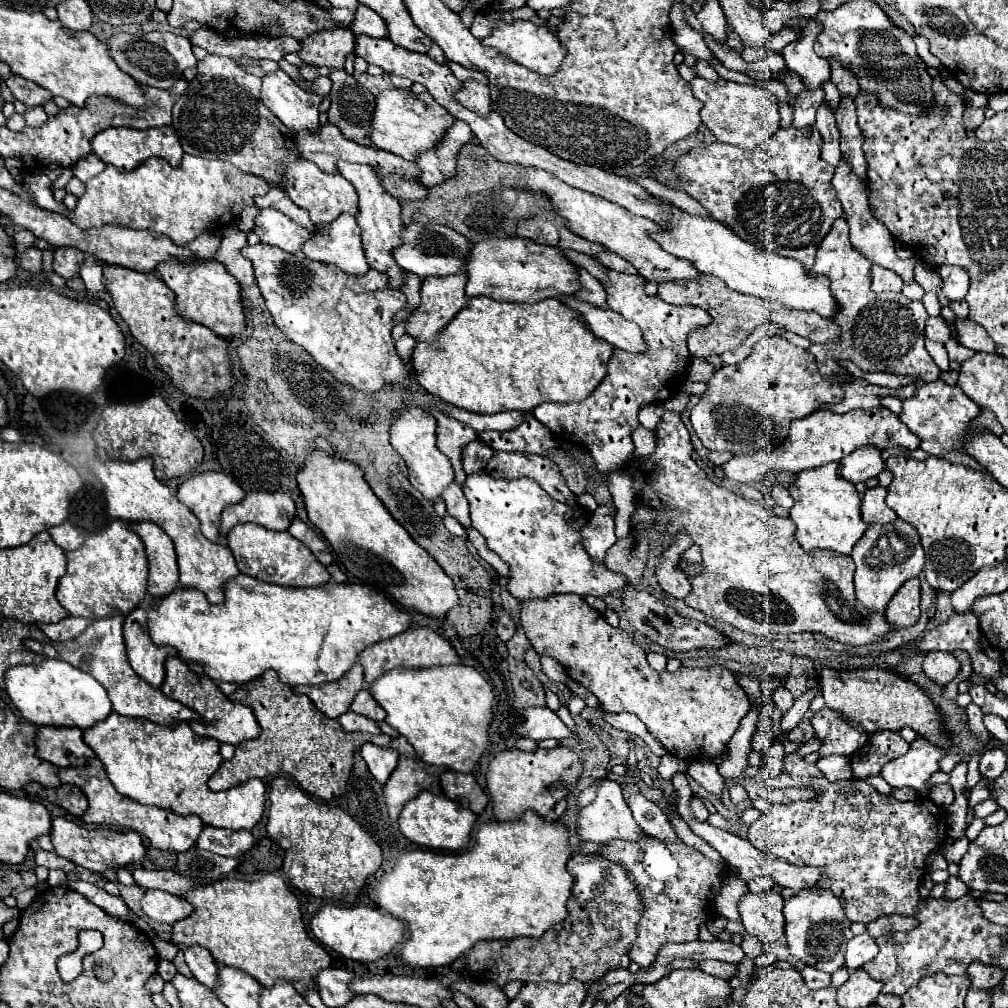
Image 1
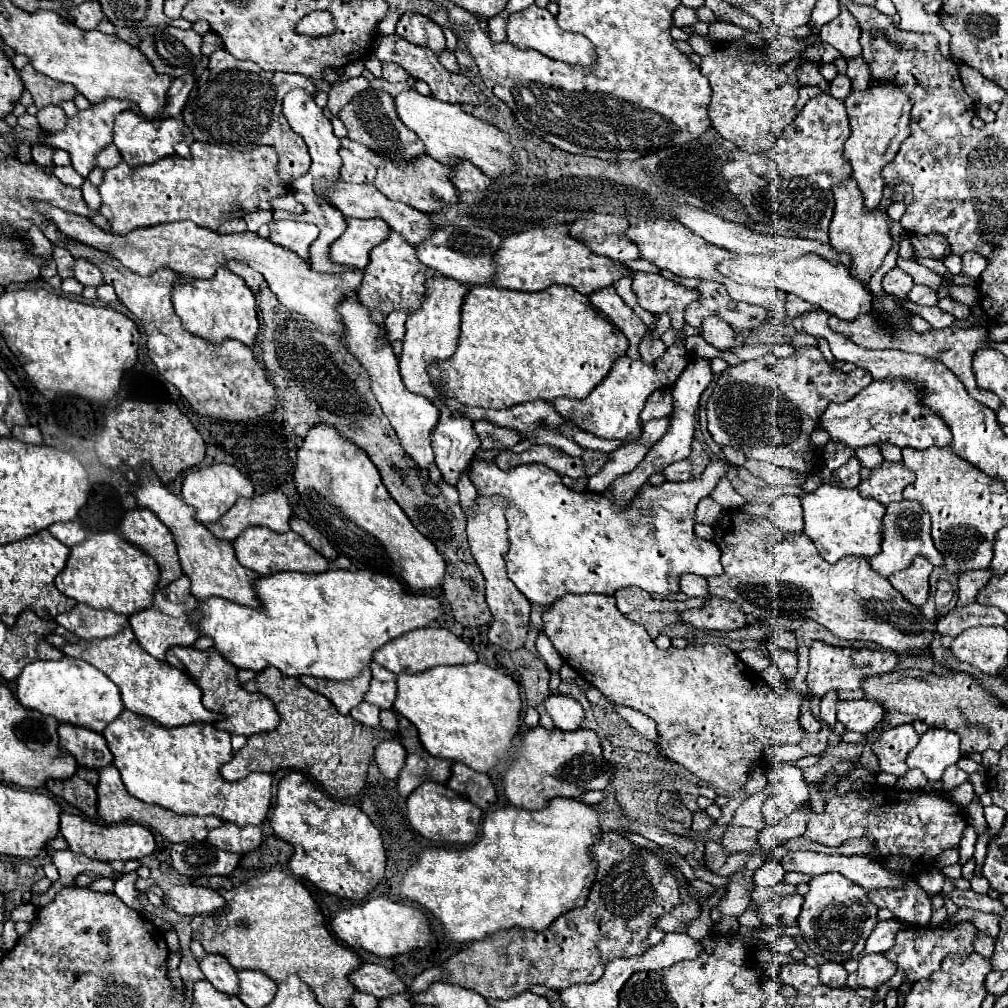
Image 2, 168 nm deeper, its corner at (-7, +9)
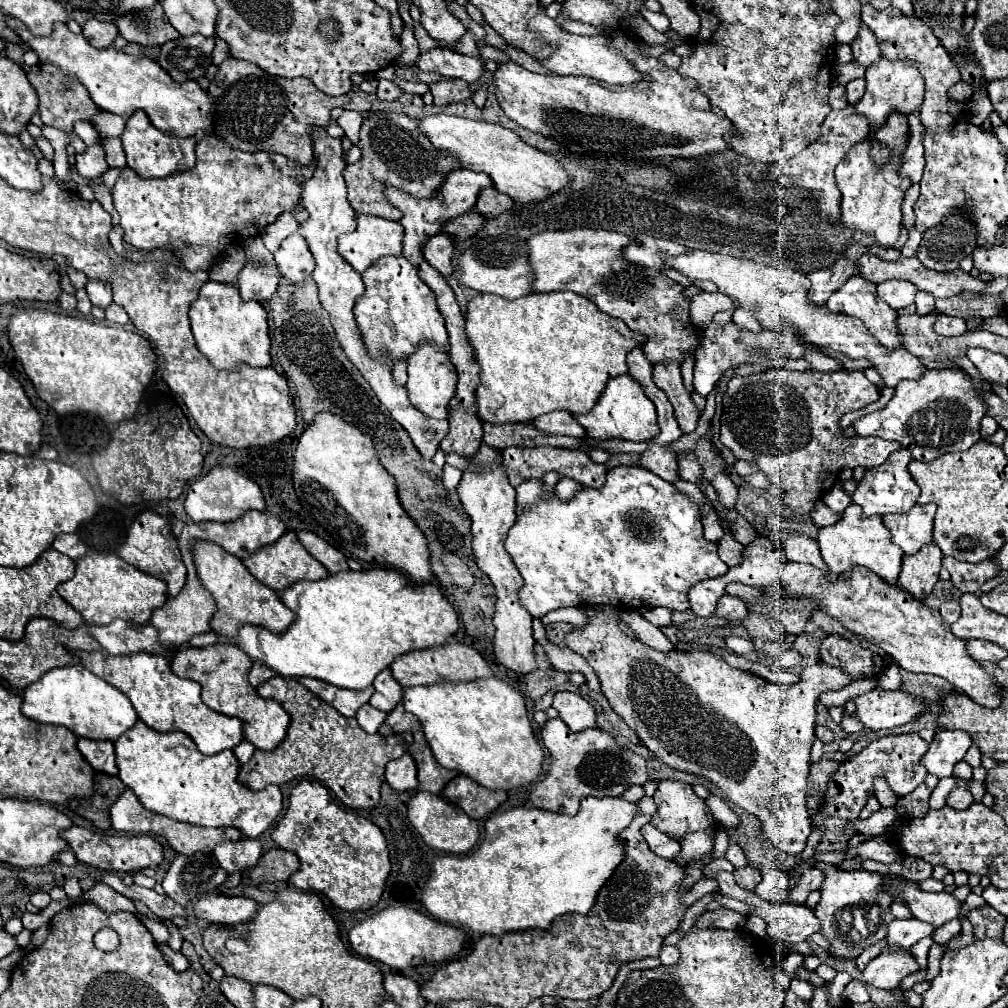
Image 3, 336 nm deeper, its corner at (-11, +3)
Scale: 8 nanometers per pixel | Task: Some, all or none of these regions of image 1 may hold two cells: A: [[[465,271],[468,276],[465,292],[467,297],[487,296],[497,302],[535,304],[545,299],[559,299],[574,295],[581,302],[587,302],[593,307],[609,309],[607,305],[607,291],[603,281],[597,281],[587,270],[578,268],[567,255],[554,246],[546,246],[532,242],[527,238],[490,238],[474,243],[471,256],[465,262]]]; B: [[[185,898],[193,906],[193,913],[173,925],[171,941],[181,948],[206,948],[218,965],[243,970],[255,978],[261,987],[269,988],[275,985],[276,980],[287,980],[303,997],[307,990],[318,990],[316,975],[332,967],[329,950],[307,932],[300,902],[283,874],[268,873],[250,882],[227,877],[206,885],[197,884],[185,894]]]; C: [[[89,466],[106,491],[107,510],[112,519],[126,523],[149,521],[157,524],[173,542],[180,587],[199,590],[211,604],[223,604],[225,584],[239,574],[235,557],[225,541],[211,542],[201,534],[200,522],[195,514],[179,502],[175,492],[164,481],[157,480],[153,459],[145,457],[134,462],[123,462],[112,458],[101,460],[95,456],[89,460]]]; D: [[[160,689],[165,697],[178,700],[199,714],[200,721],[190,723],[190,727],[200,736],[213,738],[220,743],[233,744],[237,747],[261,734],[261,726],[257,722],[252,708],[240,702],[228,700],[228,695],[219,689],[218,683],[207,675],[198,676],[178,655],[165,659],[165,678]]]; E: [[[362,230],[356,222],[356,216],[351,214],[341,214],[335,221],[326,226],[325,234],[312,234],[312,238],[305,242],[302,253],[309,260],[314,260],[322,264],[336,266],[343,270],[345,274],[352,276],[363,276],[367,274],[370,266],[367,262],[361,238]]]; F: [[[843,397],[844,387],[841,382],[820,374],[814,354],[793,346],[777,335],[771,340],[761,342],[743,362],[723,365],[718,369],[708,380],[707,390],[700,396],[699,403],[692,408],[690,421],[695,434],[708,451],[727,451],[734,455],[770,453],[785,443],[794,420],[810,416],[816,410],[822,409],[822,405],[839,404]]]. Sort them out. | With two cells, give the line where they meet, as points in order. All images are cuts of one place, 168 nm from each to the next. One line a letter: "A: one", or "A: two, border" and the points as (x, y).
A: two, border (578, 268), (581, 288), (574, 295)
B: one
C: one
D: one
E: one
F: one

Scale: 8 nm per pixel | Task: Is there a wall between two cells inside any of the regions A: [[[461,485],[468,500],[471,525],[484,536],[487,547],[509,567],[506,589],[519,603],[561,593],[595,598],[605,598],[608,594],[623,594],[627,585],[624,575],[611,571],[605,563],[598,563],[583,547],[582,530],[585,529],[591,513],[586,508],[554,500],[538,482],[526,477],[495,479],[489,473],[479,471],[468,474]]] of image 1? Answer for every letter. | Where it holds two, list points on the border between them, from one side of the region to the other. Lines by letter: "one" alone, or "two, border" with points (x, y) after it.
A: one

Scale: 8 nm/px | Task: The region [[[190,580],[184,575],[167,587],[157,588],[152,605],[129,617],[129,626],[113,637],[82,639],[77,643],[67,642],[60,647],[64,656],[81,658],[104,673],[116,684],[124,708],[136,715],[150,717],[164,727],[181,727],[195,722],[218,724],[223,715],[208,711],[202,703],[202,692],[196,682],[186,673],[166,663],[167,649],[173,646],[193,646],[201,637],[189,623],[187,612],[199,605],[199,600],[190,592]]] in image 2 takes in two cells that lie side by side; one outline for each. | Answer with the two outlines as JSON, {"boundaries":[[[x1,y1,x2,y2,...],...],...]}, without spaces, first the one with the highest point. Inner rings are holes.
{"boundaries":[[[184,575,167,587,157,588,152,598,152,605,144,611,129,617,129,627,142,649,157,661,166,659,167,649,173,646,193,646,201,637,189,623,187,612,199,605,199,600,190,592,190,580]],[[129,626,124,627,113,637,97,640,82,639,77,643,66,641,59,649,64,656,81,658,104,673,118,687,124,708,136,715,150,717,169,728,195,722,218,724,223,720,223,715,206,709,201,701,202,692,196,682,186,673,170,667,166,660,157,661,146,653]]]}

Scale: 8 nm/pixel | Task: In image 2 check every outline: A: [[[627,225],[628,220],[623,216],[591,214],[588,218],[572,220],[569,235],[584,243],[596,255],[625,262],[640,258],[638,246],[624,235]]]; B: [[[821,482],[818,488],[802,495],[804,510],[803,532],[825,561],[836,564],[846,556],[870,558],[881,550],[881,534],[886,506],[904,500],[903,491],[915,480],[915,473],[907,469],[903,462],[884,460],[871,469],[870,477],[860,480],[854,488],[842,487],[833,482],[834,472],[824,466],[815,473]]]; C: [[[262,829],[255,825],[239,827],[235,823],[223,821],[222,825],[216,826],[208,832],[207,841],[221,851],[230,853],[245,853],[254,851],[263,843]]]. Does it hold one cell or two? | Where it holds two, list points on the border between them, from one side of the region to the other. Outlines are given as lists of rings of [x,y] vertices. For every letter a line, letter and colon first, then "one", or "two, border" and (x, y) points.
A: one
B: two, border (857, 487), (862, 495), (871, 496), (885, 506)
C: one

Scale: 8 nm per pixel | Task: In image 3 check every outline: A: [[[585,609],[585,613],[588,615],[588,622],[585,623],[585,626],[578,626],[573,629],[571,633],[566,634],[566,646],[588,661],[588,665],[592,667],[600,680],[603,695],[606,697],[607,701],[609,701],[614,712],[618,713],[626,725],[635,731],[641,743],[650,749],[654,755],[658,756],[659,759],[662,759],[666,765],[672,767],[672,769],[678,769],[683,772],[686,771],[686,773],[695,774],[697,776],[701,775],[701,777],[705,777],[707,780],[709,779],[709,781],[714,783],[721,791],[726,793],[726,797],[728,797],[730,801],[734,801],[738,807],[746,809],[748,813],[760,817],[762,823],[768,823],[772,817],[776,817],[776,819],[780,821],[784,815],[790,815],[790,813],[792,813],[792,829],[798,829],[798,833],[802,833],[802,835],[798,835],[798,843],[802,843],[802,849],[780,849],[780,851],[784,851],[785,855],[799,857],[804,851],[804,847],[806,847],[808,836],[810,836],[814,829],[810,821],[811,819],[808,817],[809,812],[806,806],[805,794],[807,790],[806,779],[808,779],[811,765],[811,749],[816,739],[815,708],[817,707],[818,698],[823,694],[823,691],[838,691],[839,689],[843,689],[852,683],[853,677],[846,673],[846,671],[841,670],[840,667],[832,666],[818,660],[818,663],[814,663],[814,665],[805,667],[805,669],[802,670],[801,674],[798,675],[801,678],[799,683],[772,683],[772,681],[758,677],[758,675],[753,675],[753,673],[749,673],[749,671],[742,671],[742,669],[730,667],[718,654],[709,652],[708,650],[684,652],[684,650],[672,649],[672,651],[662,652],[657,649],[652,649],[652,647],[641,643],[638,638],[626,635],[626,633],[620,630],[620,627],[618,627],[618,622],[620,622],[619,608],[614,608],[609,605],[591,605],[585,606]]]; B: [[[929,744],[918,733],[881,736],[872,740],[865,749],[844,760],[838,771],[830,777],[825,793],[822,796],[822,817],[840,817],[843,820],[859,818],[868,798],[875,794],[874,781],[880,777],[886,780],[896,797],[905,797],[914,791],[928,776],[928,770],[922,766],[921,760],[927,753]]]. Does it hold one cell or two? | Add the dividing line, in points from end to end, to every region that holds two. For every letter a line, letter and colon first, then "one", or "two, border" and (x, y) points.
A: one
B: one

